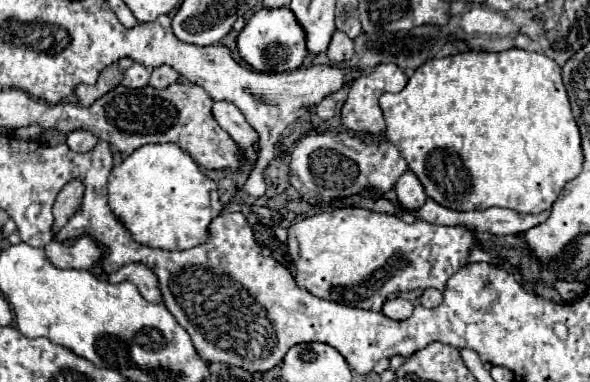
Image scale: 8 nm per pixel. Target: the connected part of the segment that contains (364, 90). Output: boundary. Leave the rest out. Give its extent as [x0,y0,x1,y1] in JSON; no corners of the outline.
[342,64,408,136]

